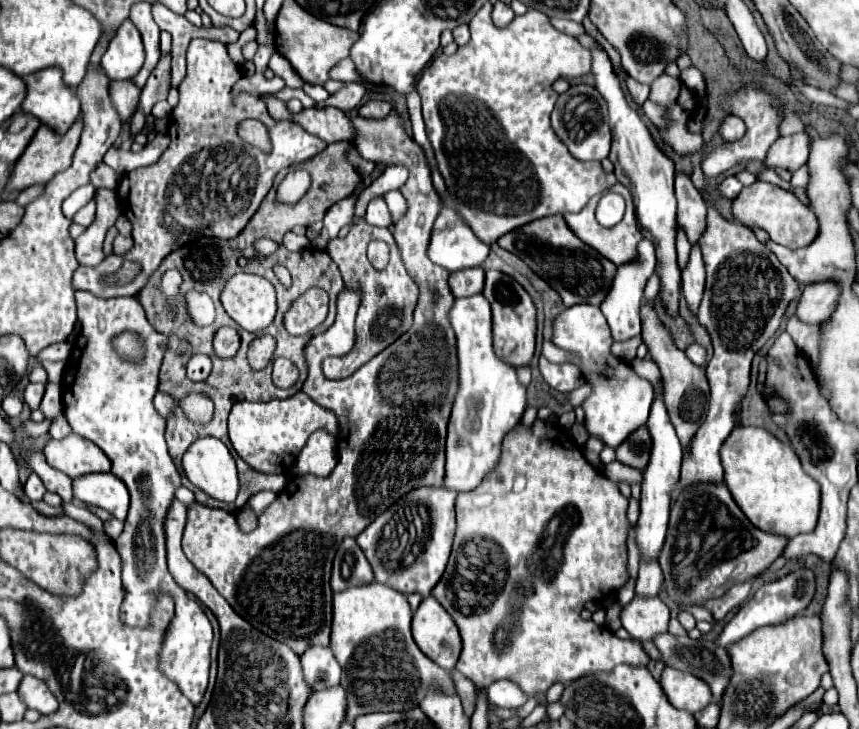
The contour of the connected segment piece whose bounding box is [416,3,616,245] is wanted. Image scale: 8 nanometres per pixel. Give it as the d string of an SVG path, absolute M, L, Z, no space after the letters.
M490 3L482 5L470 21L470 43L458 47L454 55L434 57L416 85L422 97L426 133L428 137L432 135L436 161L446 181L450 203L486 245L492 245L504 233L534 219L554 213L578 213L592 195L616 183L614 173L606 173L600 161L574 159L550 127L550 113L556 103L552 83L558 77L586 75L592 65L590 49L584 49L574 37L556 31L550 19L540 11L528 11L504 29L494 27L490 11Z

